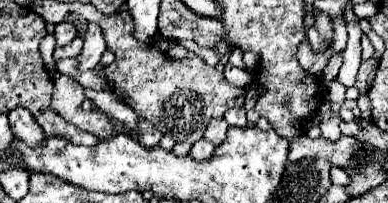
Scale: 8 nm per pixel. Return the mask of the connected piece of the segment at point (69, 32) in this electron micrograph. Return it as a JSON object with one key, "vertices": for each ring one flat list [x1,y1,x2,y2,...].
{"vertices":[[61,22,55,26,55,38,57,38,57,46,67,46,73,38,77,36,77,30,71,22]]}

